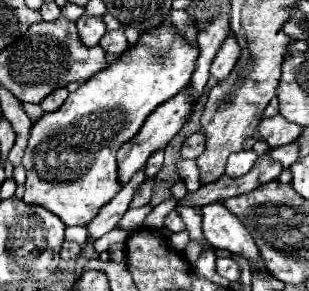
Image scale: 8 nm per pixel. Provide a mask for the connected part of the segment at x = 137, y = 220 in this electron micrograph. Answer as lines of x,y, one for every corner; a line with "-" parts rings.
145,205
145,207
141,207
141,209
129,209
127,215
121,219
121,227
127,229
127,231
131,231
131,229
143,225
145,217
147,217
151,211
153,211
153,205

